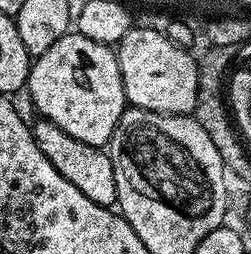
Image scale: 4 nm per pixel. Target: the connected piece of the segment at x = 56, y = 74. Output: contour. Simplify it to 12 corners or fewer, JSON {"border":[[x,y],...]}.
{"border":[[69,31],[25,89],[100,147],[128,108],[116,50]]}

